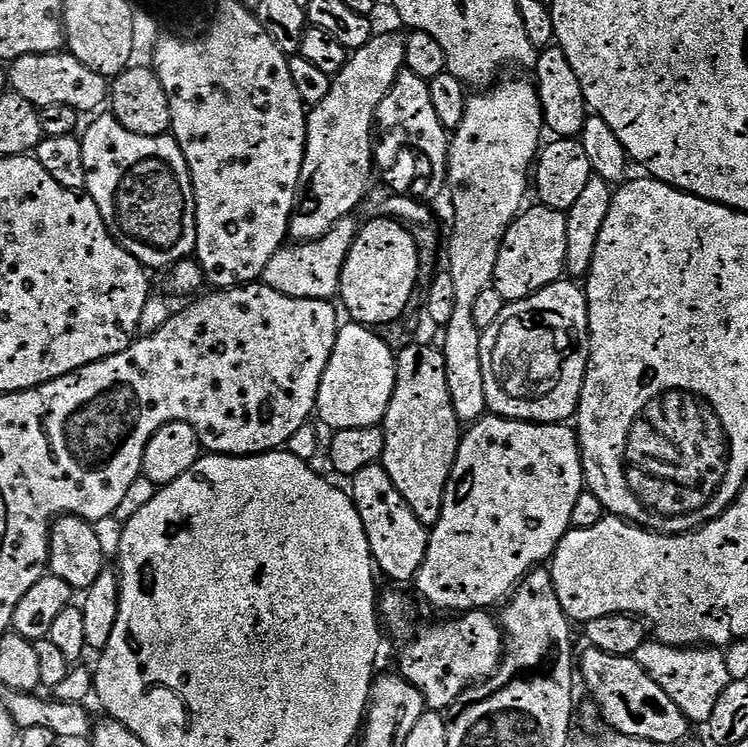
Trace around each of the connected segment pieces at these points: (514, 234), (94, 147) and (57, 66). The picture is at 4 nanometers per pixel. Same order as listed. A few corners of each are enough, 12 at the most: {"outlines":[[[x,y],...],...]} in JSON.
{"outlines":[[[525,207],[494,286],[525,300],[566,272],[567,215]],[[99,116],[86,195],[148,270],[196,250],[196,191],[171,135]],[[67,51],[19,56],[10,88],[37,110],[105,107],[110,84]]]}

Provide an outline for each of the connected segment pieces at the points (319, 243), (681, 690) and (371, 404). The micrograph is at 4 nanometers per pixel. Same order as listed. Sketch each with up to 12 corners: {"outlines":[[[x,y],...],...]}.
{"outlines":[[[358,224],[281,247],[263,283],[284,296],[331,301]],[[645,642],[634,658],[693,725],[732,681],[712,646]],[[341,327],[316,395],[328,430],[371,428],[396,356],[371,327]]]}

